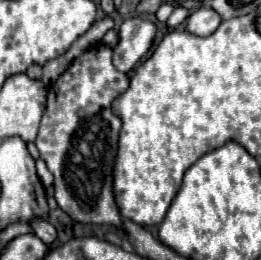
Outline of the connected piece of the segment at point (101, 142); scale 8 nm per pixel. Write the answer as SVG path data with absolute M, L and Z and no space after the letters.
M98 44L98 46L90 48L90 50L86 50L86 52L80 54L80 56L66 68L66 72L48 88L48 104L46 104L46 112L44 112L44 116L42 116L40 130L38 130L38 136L36 136L36 148L40 150L40 158L46 162L48 170L50 170L52 176L54 176L54 190L56 190L54 196L56 196L58 206L60 206L74 222L80 222L80 224L102 224L102 226L112 226L112 228L116 228L116 230L120 230L120 232L124 232L124 228L120 228L122 216L120 216L120 210L118 210L116 200L114 200L114 164L116 164L118 132L120 132L122 120L120 120L120 118L116 116L116 112L112 110L112 102L114 102L120 94L124 94L124 92L128 90L128 84L130 84L128 76L122 74L122 72L118 72L118 70L114 68L114 64L112 64L112 48L110 48L110 46Z

